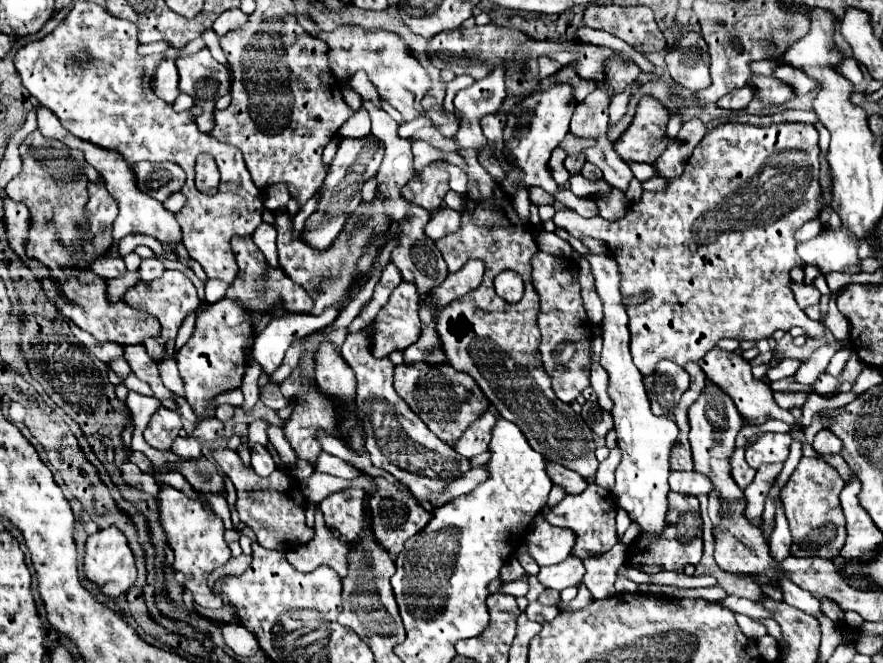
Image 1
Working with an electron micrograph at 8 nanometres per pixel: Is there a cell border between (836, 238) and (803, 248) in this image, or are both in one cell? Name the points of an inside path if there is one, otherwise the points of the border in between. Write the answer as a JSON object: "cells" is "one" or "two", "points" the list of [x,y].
{"cells":"one","points":[[819,245]]}

